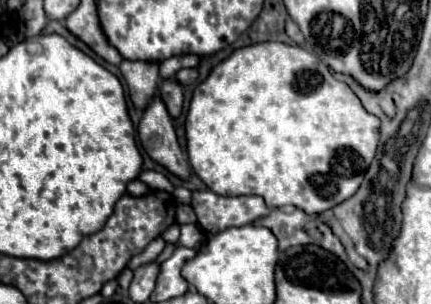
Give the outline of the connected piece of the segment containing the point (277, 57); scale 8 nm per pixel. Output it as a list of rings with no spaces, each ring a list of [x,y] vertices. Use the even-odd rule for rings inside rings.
[[[279,41],[255,43],[255,45],[243,47],[243,49],[237,49],[231,57],[227,57],[217,67],[213,67],[209,77],[195,89],[195,101],[191,99],[185,131],[187,131],[189,163],[193,167],[193,171],[197,173],[197,177],[211,191],[215,191],[217,195],[259,195],[265,199],[269,209],[283,207],[283,205],[295,205],[297,209],[301,209],[309,215],[323,213],[357,193],[357,189],[363,181],[363,175],[375,157],[377,143],[379,143],[379,119],[365,111],[365,107],[361,105],[361,101],[353,93],[353,89],[347,83],[335,79],[333,73],[329,71],[329,67],[325,63],[321,63],[313,53],[305,51],[303,47],[297,49],[297,45],[287,45],[287,43],[279,43]]]

